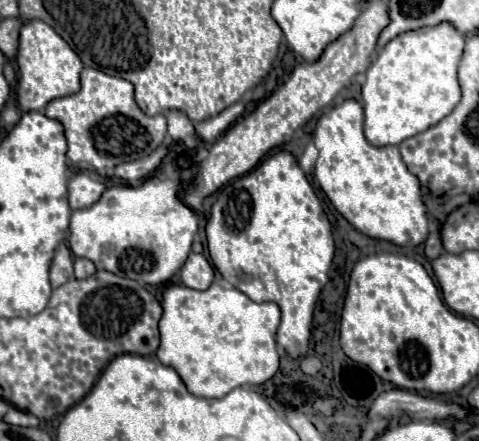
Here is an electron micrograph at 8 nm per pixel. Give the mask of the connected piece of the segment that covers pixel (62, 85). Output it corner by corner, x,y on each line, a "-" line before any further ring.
30,21
20,29
20,45
16,53
16,65
20,71
18,103
22,111
42,111
52,99
72,95
80,89
82,61
70,49
70,45
44,21

